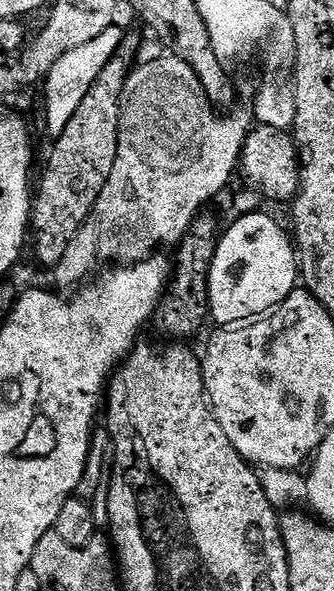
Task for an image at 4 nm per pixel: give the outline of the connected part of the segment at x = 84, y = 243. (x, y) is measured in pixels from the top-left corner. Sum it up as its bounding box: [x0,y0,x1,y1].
[54,54,254,289]

